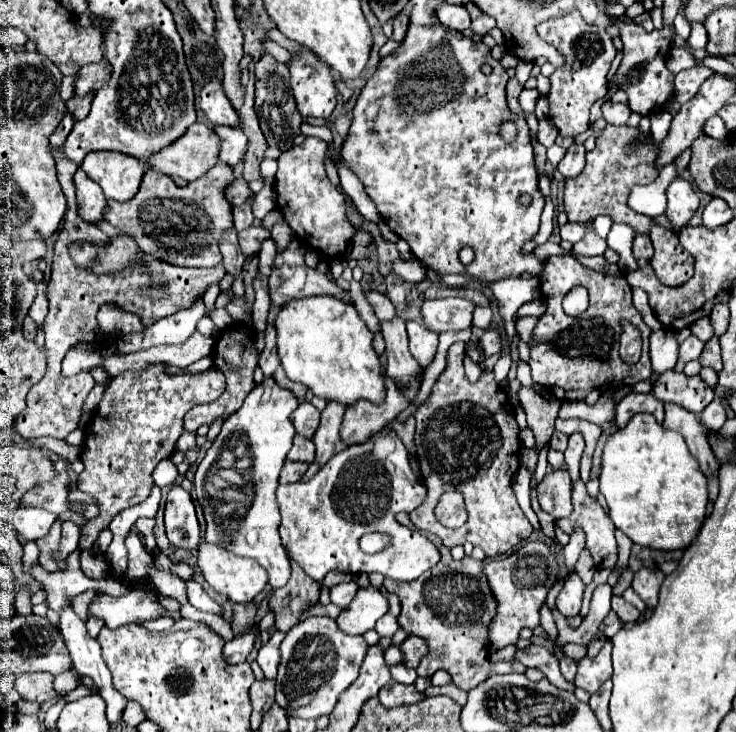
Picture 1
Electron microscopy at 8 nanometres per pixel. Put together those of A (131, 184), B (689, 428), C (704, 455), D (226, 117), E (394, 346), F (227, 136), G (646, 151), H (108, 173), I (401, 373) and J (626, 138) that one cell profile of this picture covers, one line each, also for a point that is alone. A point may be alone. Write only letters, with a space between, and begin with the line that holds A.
A H
B C
D
E I
F
G J

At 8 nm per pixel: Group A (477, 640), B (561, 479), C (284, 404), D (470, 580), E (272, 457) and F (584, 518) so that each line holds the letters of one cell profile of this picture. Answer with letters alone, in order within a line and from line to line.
A D
B
C E
F

